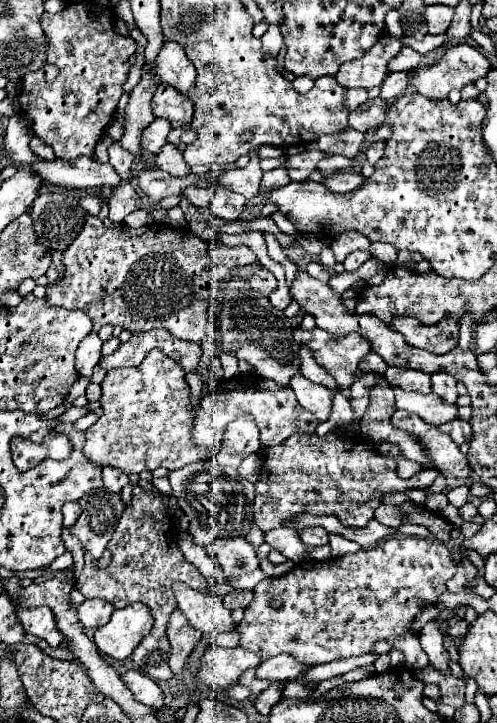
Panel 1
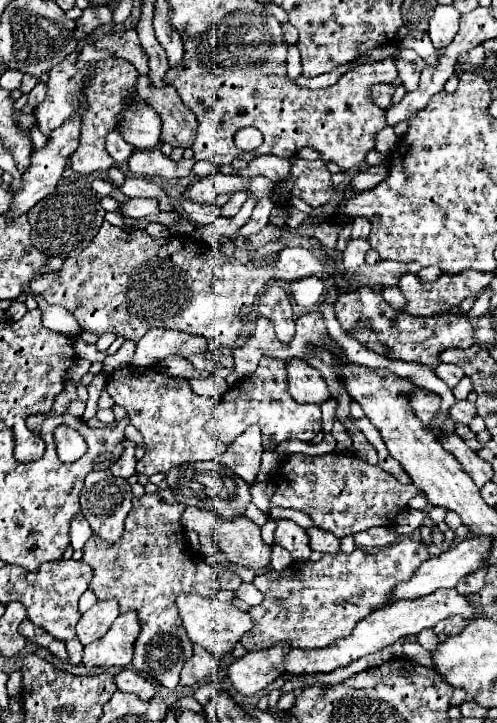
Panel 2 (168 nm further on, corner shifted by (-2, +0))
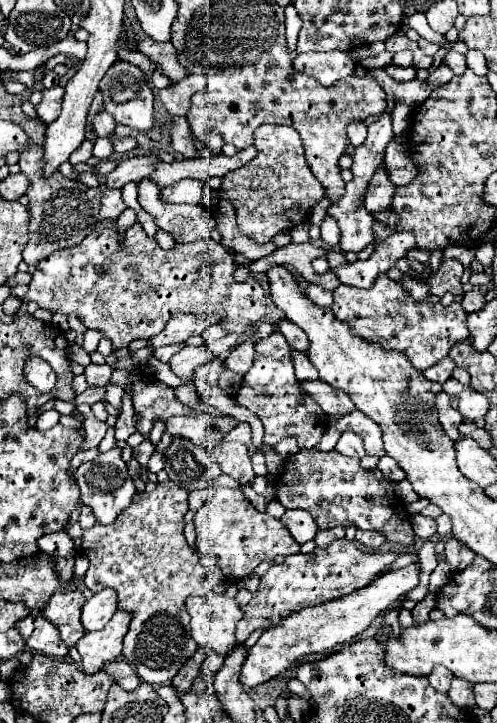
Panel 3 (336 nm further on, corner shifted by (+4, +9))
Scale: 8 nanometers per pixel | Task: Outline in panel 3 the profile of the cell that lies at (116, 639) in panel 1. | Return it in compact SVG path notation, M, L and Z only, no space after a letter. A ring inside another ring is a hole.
M116 611L114 617L102 631L86 631L84 637L76 643L78 653L82 655L84 673L94 675L106 663L116 661L122 655L122 641L128 633L130 613Z

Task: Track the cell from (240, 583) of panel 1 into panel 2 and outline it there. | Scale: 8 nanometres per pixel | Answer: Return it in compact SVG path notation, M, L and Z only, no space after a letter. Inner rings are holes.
M170 488L156 490L154 494L144 494L140 498L134 496L122 538L108 546L102 538L92 536L82 548L82 560L94 572L88 588L96 594L96 598L116 598L120 604L120 613L128 610L138 612L142 632L136 640L132 668L140 676L156 680L170 690L178 686L180 670L192 654L192 642L186 636L186 630L178 616L176 594L198 592L202 596L214 598L218 590L238 590L238 586L242 584L242 580L234 572L216 572L204 558L200 558L186 546L184 530L180 526L184 508L184 504L176 502Z

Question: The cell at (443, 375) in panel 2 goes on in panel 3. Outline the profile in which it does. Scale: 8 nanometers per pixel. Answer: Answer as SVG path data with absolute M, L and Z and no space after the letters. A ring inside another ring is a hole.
M444 359L444 361L440 361L438 365L434 365L434 367L430 367L430 369L426 369L424 371L424 377L428 379L428 381L436 381L436 383L446 383L448 379L450 379L450 375L452 375L452 369L454 369L456 365L454 365L454 361L452 359Z

